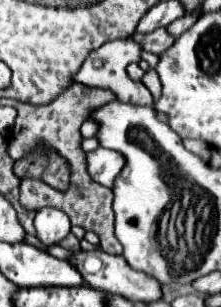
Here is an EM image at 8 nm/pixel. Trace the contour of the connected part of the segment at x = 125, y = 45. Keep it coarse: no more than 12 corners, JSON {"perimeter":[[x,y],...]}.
{"perimeter":[[133,38],[93,50],[73,82],[113,92],[121,102],[153,106],[125,68],[139,62]]}

